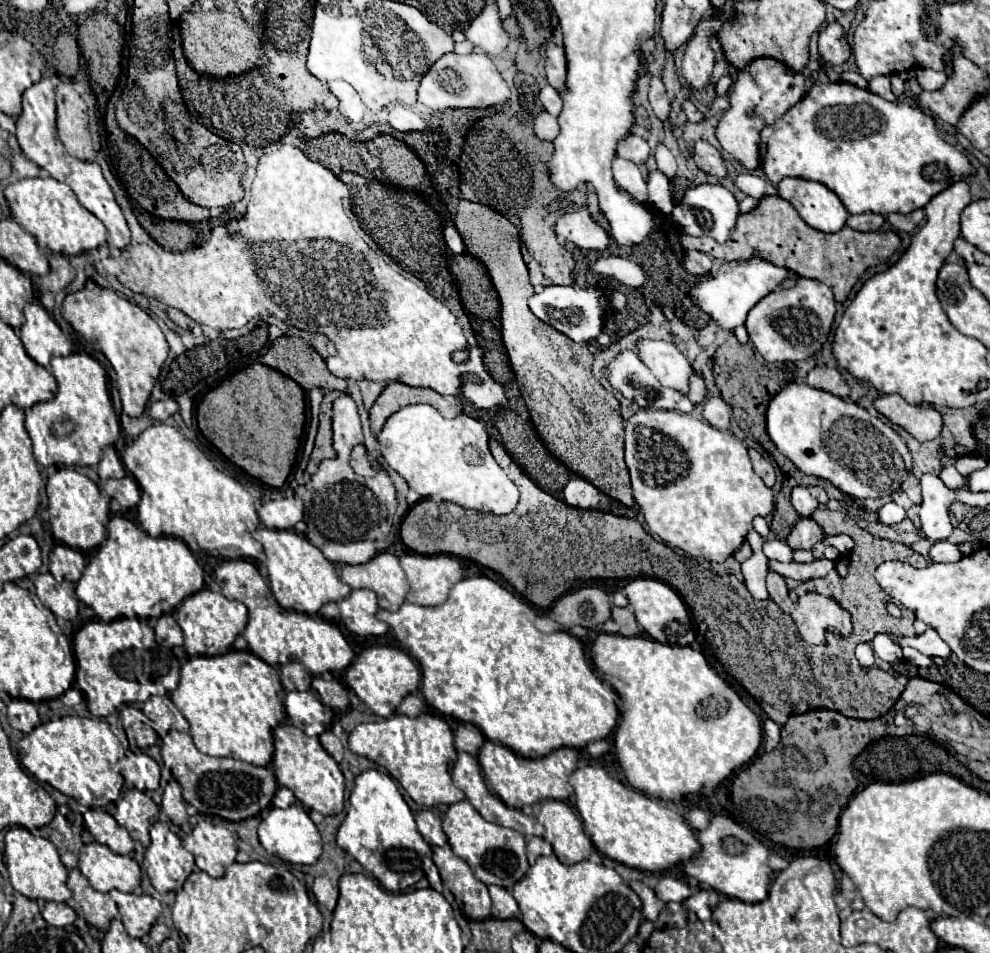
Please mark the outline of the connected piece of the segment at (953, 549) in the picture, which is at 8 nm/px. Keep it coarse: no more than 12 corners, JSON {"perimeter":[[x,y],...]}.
{"perimeter":[[936,541],[930,559],[952,563],[962,557],[960,545]]}

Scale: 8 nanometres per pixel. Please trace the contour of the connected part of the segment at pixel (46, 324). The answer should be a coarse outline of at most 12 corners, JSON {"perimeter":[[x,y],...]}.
{"perimeter":[[28,303],[20,339],[36,363],[71,354],[42,305]]}

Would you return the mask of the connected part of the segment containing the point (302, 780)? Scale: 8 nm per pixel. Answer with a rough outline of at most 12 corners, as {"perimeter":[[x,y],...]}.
{"perimeter":[[274,731],[278,785],[322,815],[344,809],[344,775],[318,737]]}

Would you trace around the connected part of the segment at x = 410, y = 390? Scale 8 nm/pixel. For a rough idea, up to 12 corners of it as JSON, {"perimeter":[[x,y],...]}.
{"perimeter":[[388,383],[370,407],[370,431],[412,403],[430,403],[446,417],[458,409],[426,387]]}

